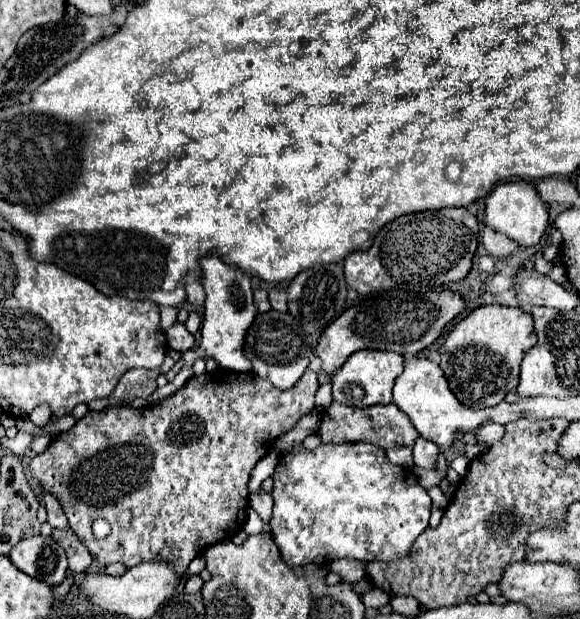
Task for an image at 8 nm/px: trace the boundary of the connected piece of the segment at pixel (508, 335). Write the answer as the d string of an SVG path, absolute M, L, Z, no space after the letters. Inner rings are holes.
M483 305L471 311L463 321L459 321L441 345L441 369L449 381L449 389L467 407L493 407L503 401L503 397L519 383L519 365L523 355L535 345L537 335L533 331L533 317L519 307L503 305Z

